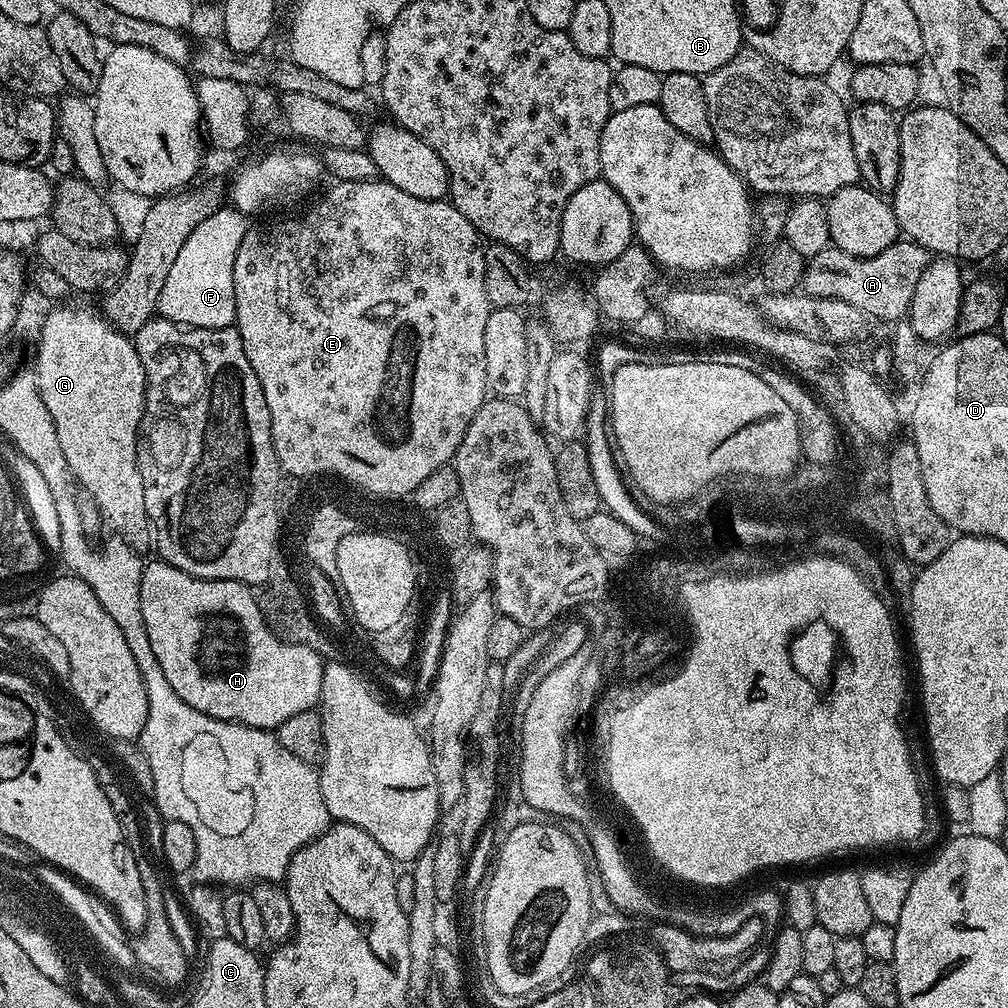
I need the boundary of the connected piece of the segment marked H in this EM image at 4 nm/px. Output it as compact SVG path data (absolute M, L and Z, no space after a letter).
M159 558L153 560L153 564L150 562L144 564L144 573L140 579L142 622L146 622L150 647L154 649L154 658L158 658L158 666L162 666L162 674L166 674L166 682L174 686L174 694L178 694L178 698L182 698L186 706L194 706L194 710L219 720L233 720L236 724L245 724L251 728L275 730L282 722L286 722L286 718L294 714L311 712L319 705L325 661L314 650L274 635L267 619L260 612L260 607L256 605L256 597L249 585L239 584L233 580L197 580L196 577L170 566L165 560Z

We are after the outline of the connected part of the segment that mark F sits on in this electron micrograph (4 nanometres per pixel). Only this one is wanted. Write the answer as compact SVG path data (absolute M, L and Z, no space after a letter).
M222 206L206 222L202 222L186 238L186 246L174 261L166 286L156 303L157 313L163 319L182 324L185 328L231 328L236 322L234 298L234 258L242 238L248 232L249 221L244 213Z

